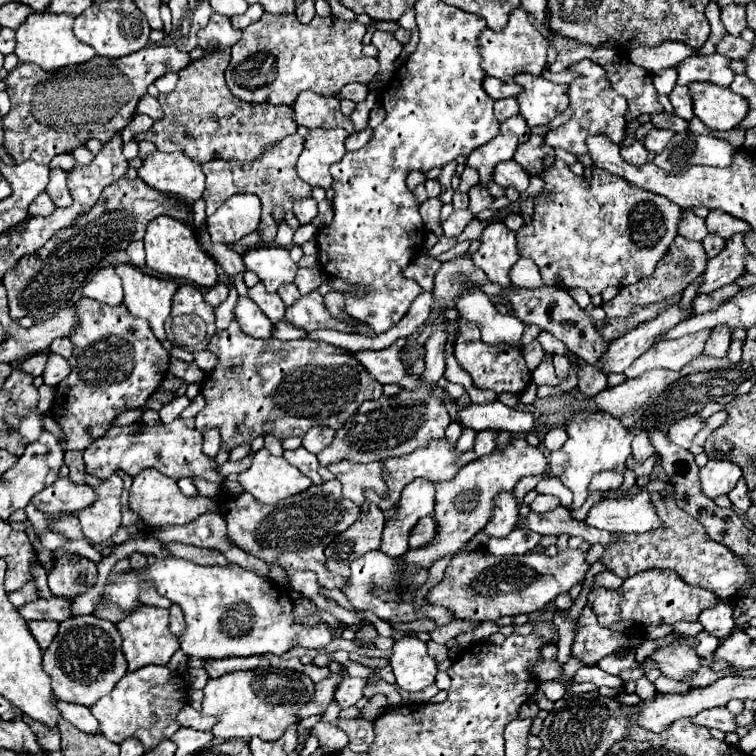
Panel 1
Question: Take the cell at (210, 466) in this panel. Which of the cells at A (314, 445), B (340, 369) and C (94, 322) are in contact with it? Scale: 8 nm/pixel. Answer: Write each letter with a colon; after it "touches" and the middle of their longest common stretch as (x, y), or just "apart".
A: apart
B: touches (196, 428)
C: touches (90, 446)

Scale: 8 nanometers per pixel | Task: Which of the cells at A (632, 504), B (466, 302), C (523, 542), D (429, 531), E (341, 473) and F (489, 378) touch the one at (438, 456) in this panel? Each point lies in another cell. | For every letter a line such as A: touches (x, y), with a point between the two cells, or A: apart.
A: apart
B: apart
C: apart
D: apart
E: touches (374, 490)
F: apart

